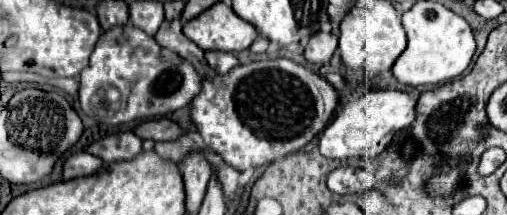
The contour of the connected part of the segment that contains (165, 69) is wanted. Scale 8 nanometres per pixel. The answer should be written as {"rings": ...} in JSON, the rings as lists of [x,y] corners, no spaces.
{"rings":[[[126,23],[126,25],[116,25],[108,31],[102,31],[88,67],[80,73],[78,93],[80,93],[80,107],[86,115],[94,117],[100,123],[120,125],[120,123],[144,121],[144,119],[152,119],[152,117],[160,117],[170,111],[176,111],[188,105],[200,93],[200,89],[202,89],[202,77],[198,75],[192,63],[188,63],[174,51],[160,47],[156,39],[144,33],[142,29],[134,27],[132,23]]]}

